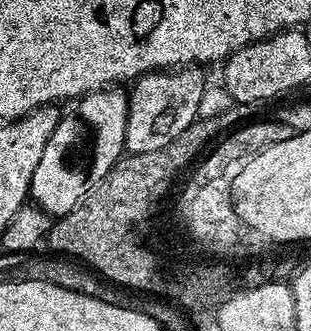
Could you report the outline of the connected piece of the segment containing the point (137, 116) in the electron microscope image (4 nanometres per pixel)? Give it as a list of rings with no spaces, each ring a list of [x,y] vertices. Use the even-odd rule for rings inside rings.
[[[188,65],[173,71],[146,72],[133,82],[127,96],[129,113],[125,127],[125,145],[129,154],[162,149],[199,118],[206,89],[201,71],[199,66]]]

